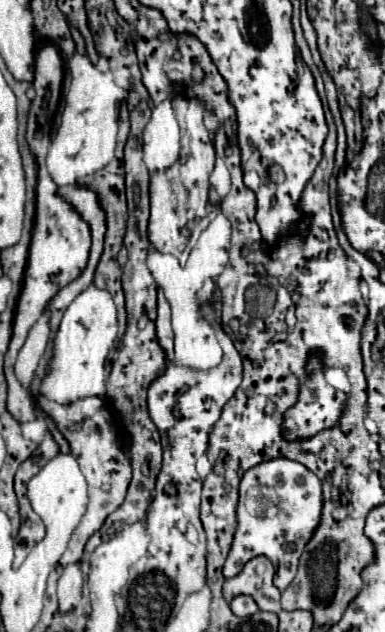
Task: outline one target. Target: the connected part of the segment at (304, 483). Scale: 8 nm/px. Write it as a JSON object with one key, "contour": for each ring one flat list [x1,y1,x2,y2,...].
{"contour":[[276,458,250,468,240,482,238,528,224,562,224,578,234,578,250,558,266,556,276,567,274,585,282,592,294,579,302,548,312,538,322,514,322,484,306,466]]}

